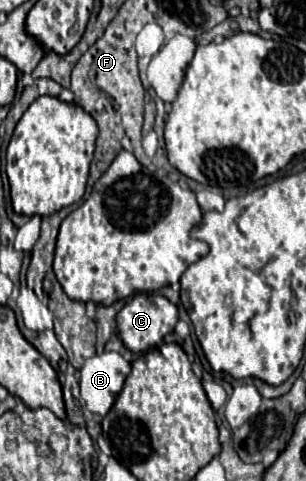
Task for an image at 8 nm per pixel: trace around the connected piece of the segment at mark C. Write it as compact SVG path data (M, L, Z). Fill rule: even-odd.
M136 293L116 315L118 335L132 353L144 353L152 347L158 347L164 335L168 335L174 329L176 321L178 321L176 305L158 293Z

